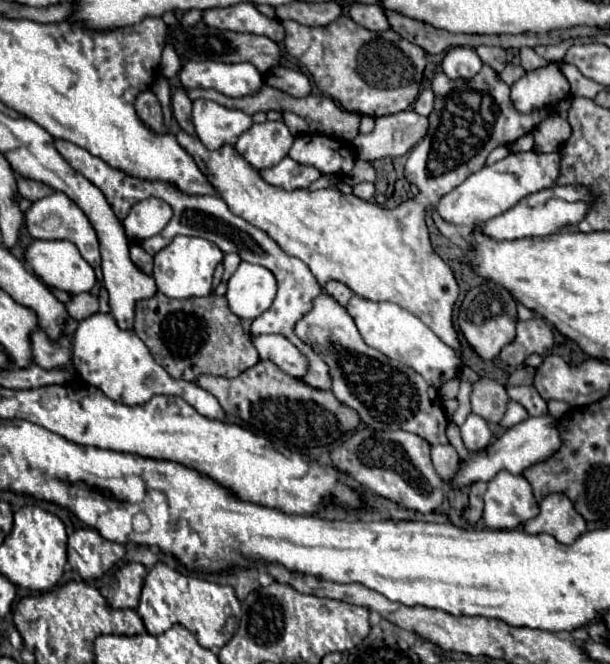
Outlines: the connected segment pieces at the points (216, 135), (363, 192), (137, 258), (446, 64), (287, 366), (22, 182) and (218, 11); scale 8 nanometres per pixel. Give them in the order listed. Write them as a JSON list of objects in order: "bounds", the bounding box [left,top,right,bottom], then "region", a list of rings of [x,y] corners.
[{"bounds":[193,98,253,150],"region":[[[199,98],[193,102],[193,124],[197,138],[209,150],[217,150],[225,144],[235,144],[253,120],[243,110],[231,110],[213,100]]]},{"bounds":[353,184,375,200],"region":[[[355,184],[353,186],[353,194],[363,198],[363,200],[373,200],[375,196],[375,186],[373,184]]]},{"bounds":[131,244,153,274],"region":[[[131,244],[131,260],[133,260],[143,272],[151,274],[151,270],[153,270],[153,258],[151,258],[143,248],[139,248],[137,244]]]},{"bounds":[441,48,483,80],"region":[[[451,48],[447,50],[441,68],[451,80],[471,80],[479,70],[483,62],[479,60],[477,52],[473,48]]]},{"bounds":[253,334,309,378],"region":[[[263,334],[259,338],[253,338],[253,346],[257,348],[261,360],[275,362],[289,376],[303,378],[303,374],[307,372],[309,362],[303,352],[299,352],[295,344],[287,342],[287,338],[279,334]]]},{"bounds":[17,178,55,202],"region":[[[19,178],[17,180],[17,186],[19,186],[19,194],[31,202],[39,200],[39,198],[45,198],[49,194],[53,194],[55,190],[45,186],[43,182],[35,182],[35,180],[29,180],[29,178]]]},{"bounds":[203,4,285,42],"region":[[[235,4],[227,8],[209,8],[203,12],[203,22],[211,28],[233,30],[233,32],[251,32],[263,34],[275,42],[285,38],[279,20],[263,16],[253,4]]]}]

